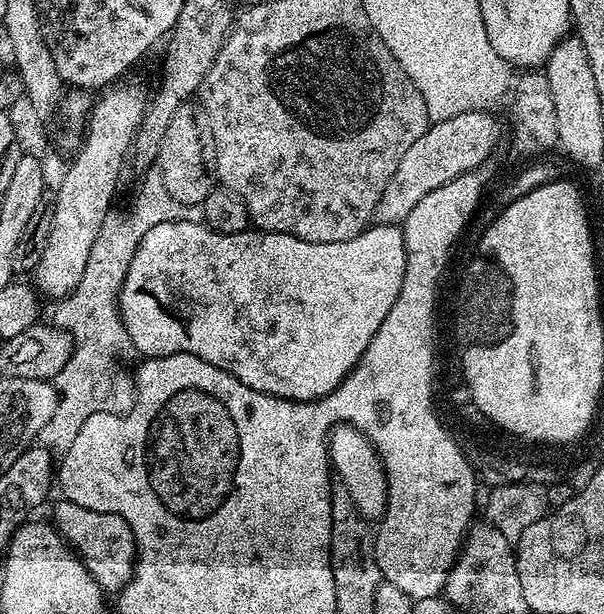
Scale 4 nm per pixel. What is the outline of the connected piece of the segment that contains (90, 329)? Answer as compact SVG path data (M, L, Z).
M95 238L90 257L84 266L79 286L71 300L56 303L52 323L73 339L73 352L63 370L55 377L58 391L56 410L37 433L38 441L55 452L64 452L75 442L87 418L97 413L124 416L136 400L136 383L118 368L117 358L130 351L131 340L121 320L119 297L123 278L130 268L132 251L111 250L106 242Z

